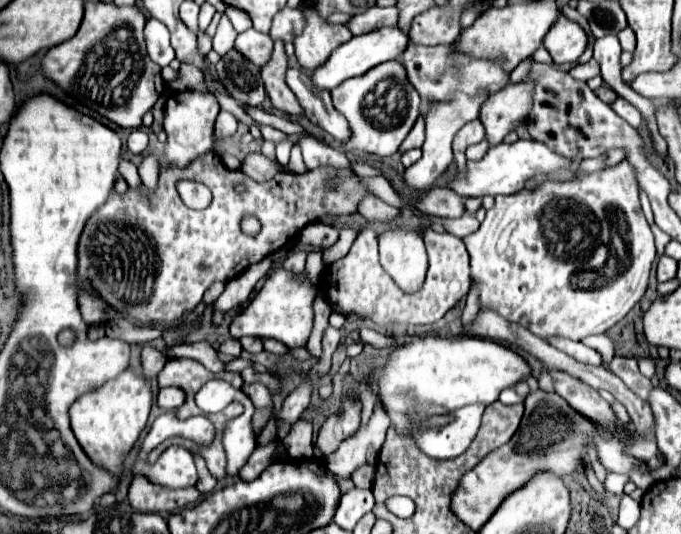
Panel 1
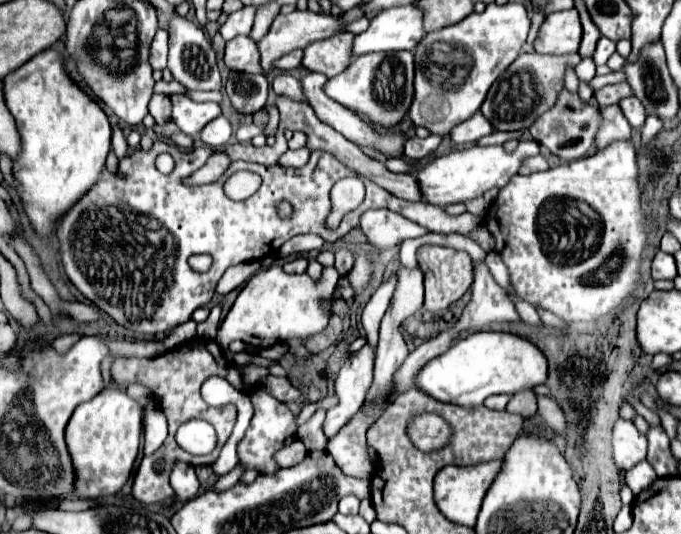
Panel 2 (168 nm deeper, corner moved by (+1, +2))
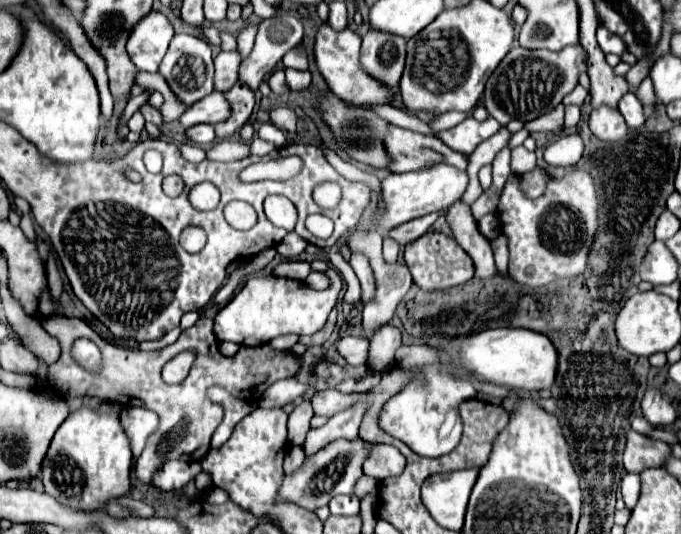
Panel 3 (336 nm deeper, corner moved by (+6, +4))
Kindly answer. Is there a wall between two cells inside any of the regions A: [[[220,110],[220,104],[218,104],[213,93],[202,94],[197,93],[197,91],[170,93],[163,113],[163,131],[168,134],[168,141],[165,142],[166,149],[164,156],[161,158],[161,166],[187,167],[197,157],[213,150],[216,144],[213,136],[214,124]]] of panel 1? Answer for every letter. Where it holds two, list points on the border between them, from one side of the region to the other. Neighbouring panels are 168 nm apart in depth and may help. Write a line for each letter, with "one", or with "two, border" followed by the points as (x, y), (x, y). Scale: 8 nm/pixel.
A: one

